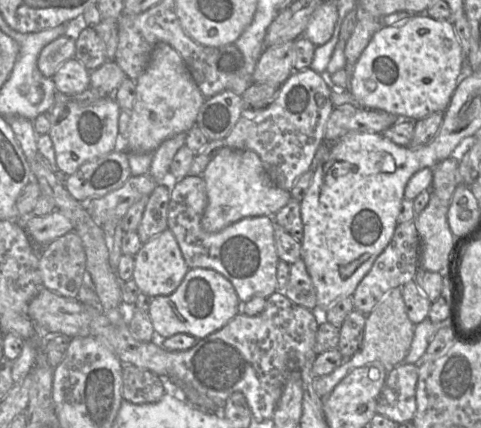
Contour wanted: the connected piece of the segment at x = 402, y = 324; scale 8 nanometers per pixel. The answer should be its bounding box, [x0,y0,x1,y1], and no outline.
[314,287,414,400]

